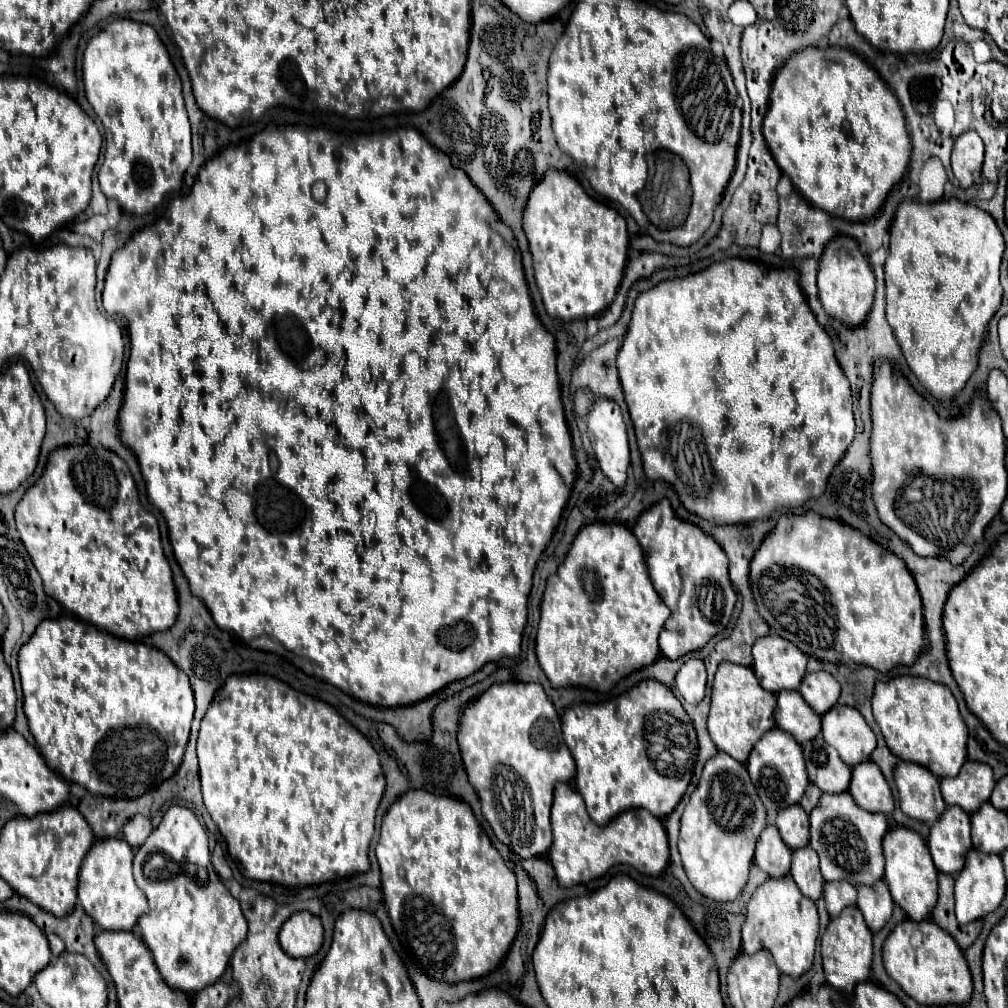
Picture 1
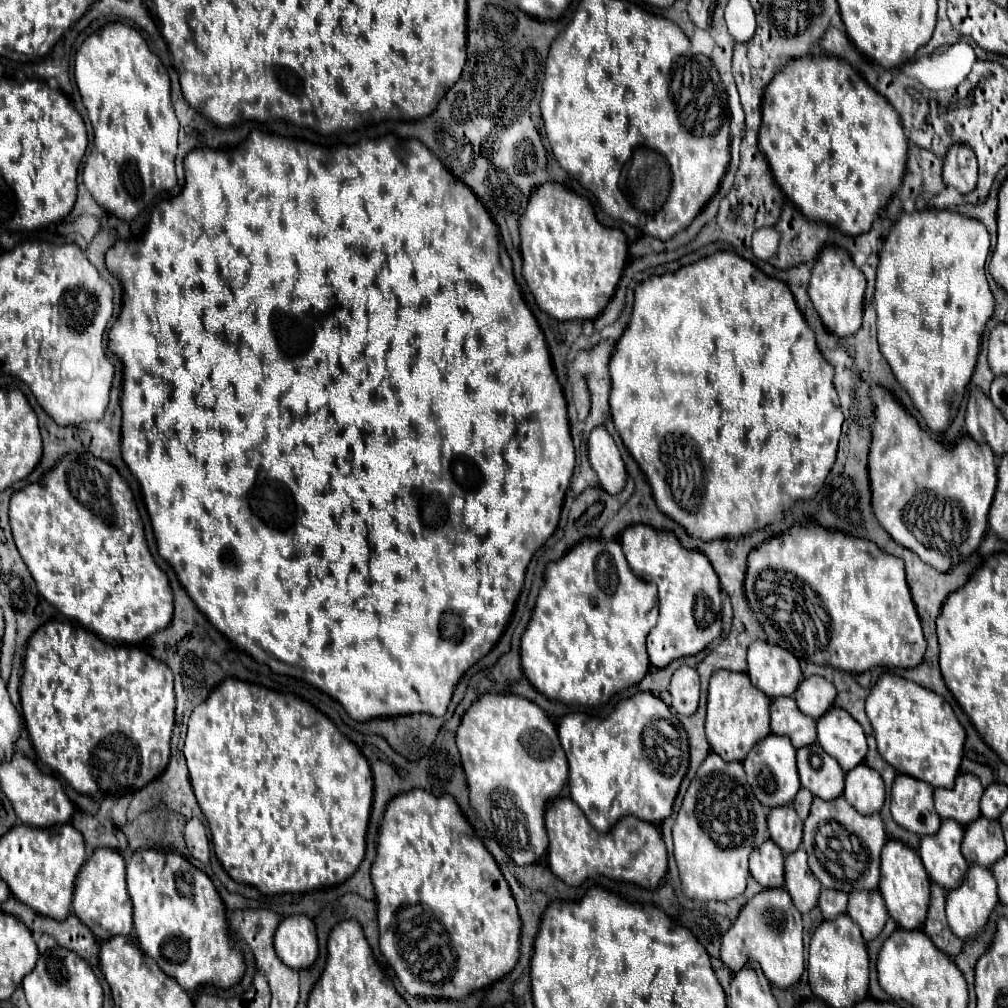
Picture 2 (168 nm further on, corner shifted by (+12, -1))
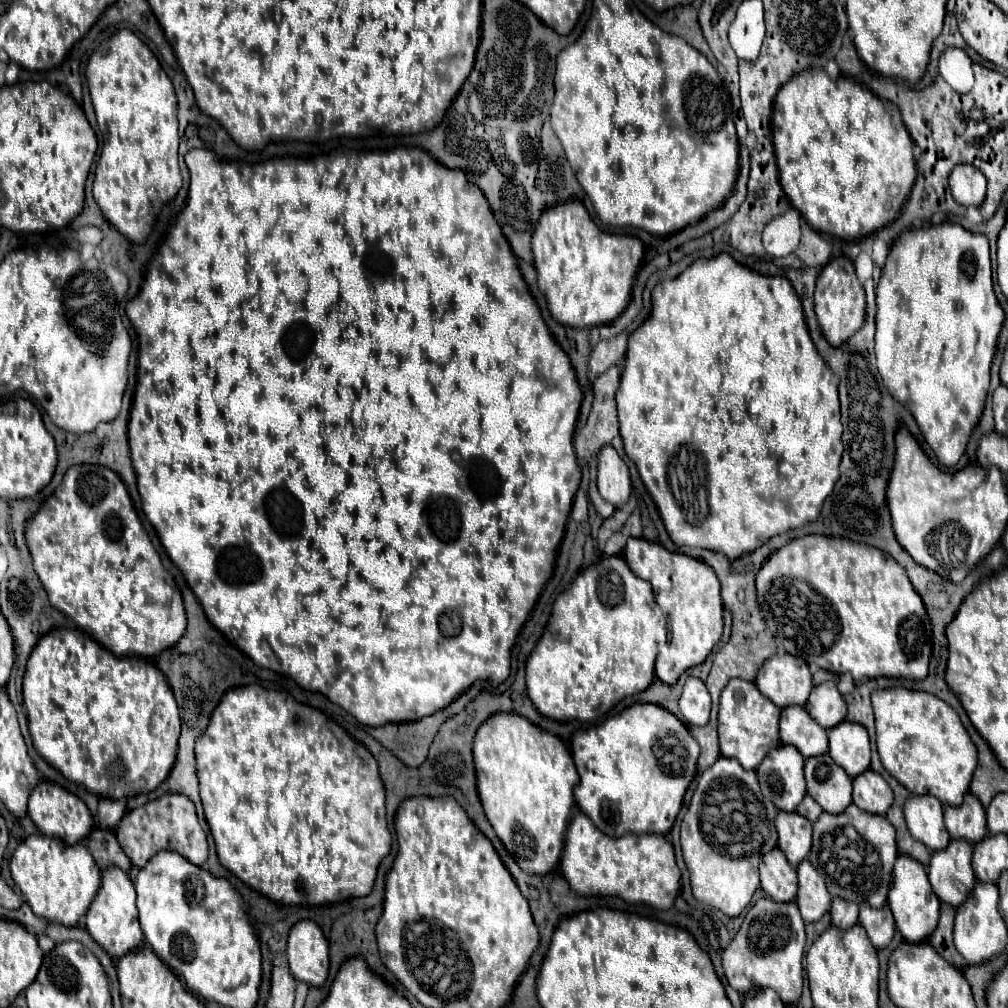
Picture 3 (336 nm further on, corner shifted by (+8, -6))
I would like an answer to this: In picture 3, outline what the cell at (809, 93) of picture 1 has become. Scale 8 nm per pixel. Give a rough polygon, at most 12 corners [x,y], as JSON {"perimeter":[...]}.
{"perimeter":[[823,70],[779,88],[779,182],[847,242],[899,216],[917,168],[895,104]]}

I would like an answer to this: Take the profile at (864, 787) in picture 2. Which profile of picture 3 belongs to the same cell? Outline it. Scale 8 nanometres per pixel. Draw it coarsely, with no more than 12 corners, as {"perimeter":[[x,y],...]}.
{"perimeter":[[877,772],[853,780],[853,802],[885,816],[893,790]]}

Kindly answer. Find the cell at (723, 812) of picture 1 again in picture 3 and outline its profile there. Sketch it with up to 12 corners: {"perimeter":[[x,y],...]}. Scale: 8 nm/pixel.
{"perimeter":[[721,756],[681,824],[693,896],[739,916],[775,804]]}

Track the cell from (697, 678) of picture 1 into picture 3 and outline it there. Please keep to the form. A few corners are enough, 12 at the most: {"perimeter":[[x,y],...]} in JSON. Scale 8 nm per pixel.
{"perimeter":[[687,678],[679,710],[691,726],[709,722],[711,696],[699,678]]}

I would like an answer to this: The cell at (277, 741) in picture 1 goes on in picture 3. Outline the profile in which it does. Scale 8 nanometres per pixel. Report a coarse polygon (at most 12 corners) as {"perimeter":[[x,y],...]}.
{"perimeter":[[257,684],[197,740],[219,860],[285,906],[367,896],[373,754]]}

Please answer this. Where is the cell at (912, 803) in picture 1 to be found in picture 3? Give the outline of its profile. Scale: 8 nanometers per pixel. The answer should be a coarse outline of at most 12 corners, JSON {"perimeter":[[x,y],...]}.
{"perimeter":[[911,796],[905,820],[911,836],[931,852],[951,842],[943,804],[933,796]]}

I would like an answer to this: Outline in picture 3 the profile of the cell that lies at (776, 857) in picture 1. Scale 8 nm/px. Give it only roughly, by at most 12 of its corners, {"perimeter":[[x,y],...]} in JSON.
{"perimeter":[[779,848],[761,860],[761,888],[793,902],[799,882]]}

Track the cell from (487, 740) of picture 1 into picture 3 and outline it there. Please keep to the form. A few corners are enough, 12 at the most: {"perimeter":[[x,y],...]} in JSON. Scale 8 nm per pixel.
{"perimeter":[[497,712],[473,742],[479,798],[523,872],[561,860],[569,748]]}

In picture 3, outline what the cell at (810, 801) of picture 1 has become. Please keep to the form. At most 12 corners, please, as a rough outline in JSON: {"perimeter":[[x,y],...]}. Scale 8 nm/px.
{"perimeter":[[805,796],[797,812],[817,822],[823,810],[811,796]]}

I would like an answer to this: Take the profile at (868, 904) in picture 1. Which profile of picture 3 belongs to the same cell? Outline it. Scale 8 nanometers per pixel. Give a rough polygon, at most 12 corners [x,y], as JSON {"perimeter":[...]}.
{"perimeter":[[861,904],[859,924],[877,950],[889,946],[895,922],[887,904]]}

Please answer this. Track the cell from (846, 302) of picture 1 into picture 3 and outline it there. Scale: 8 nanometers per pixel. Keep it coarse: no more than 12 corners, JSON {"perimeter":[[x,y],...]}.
{"perimeter":[[829,260],[817,278],[815,316],[841,346],[865,320],[853,262]]}

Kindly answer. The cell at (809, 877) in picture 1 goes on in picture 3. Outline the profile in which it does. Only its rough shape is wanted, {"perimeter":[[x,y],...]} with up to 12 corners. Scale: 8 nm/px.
{"perimeter":[[807,858],[797,866],[795,902],[805,922],[831,908],[825,880]]}

